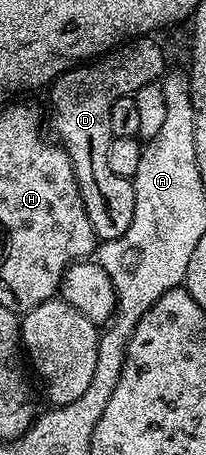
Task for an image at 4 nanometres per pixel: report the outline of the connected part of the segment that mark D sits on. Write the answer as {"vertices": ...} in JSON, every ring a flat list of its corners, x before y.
{"vertices":[[140,36,138,38,130,39,118,46,114,50,108,50,106,54,100,54,98,58,91,59,86,64,80,64,73,67,72,70,67,70,54,82,50,83,49,91,51,90,51,122,49,118,49,126,55,129,54,137,57,139,58,145,62,146,63,151,69,156,69,160,73,164,73,172,77,176,77,184,81,192,81,200,85,204,85,212,89,216,89,224,93,224,93,232,96,239,108,242,109,240,117,240,129,227,133,224,133,204,135,203,135,183,130,178,122,178,116,176,113,171,109,169,109,144,112,136,109,132,109,112,113,109,113,100,121,100,122,98,130,98,134,96,145,84,150,82,159,82,161,75,164,73,165,65,163,66,163,50,154,42,154,37]]}

